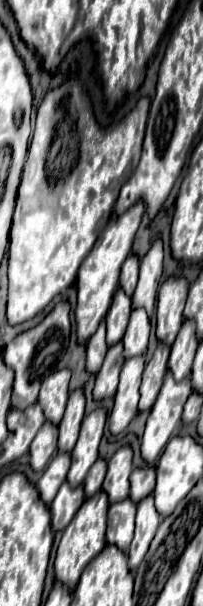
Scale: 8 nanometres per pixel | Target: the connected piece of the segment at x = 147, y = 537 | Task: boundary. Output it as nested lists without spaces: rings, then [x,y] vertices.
[[[147,496],[143,502],[137,504],[137,524],[135,524],[135,538],[131,542],[131,548],[129,548],[129,568],[131,572],[135,572],[139,568],[139,564],[143,562],[147,550],[149,550],[149,544],[157,532],[157,526],[161,522],[161,516],[159,512],[155,510],[155,504],[153,504],[153,496]]]

